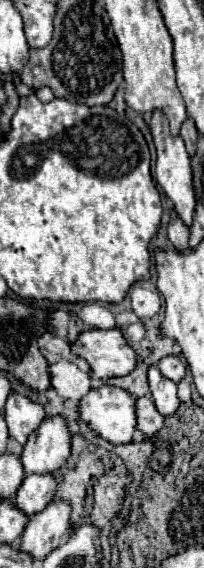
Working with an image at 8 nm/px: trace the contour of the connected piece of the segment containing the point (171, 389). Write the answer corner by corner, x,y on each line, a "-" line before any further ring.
149,367
149,389
153,393
153,403
163,417
173,415
181,401
177,399
177,385
165,379
157,367

